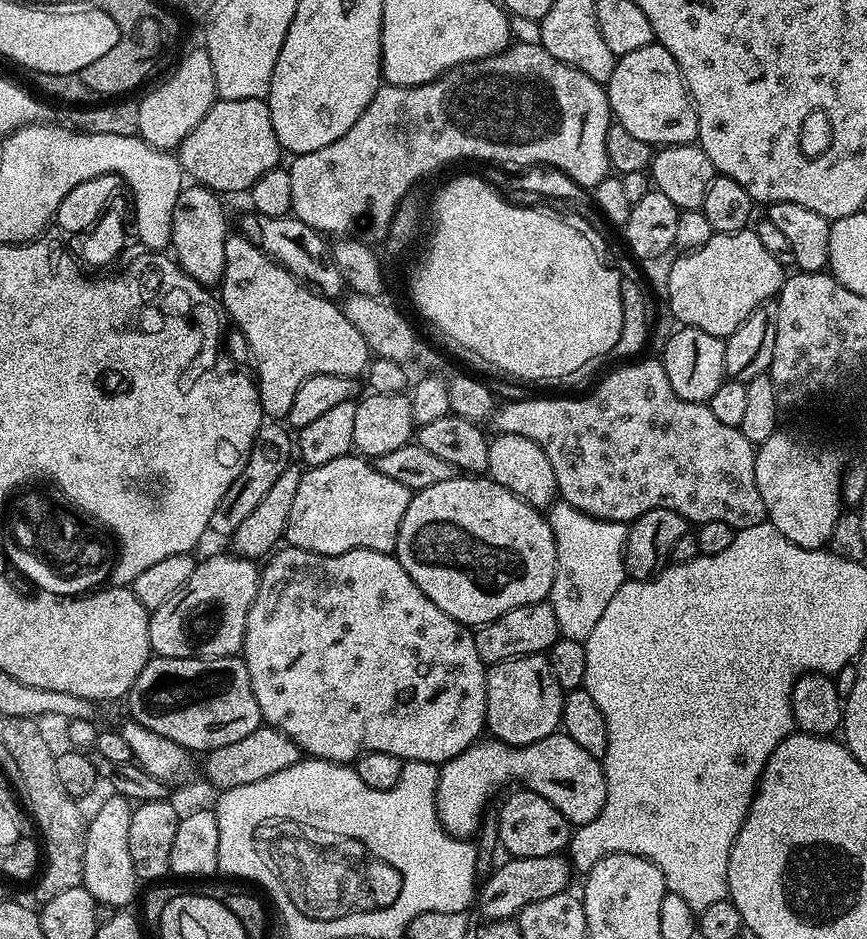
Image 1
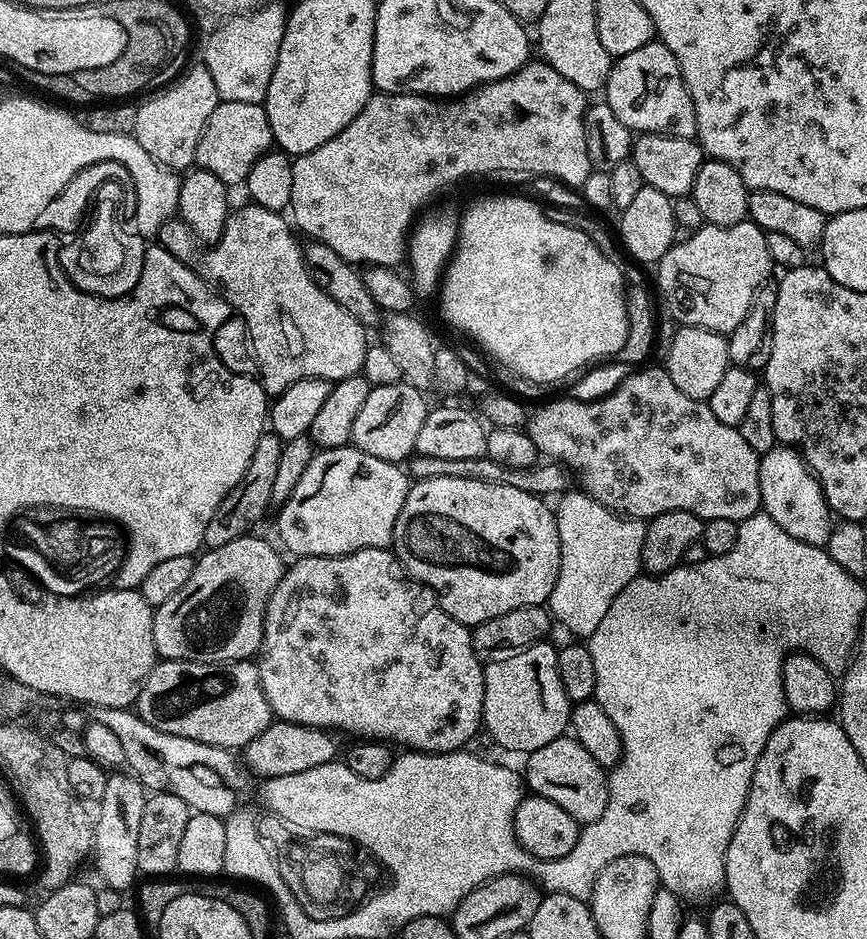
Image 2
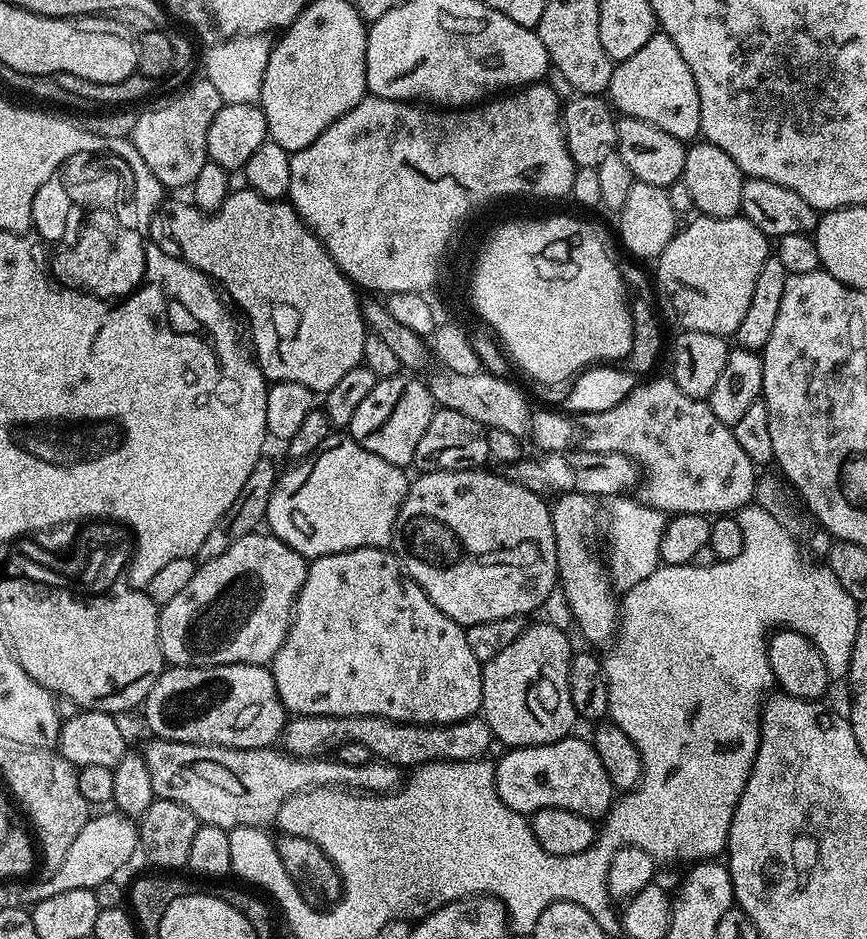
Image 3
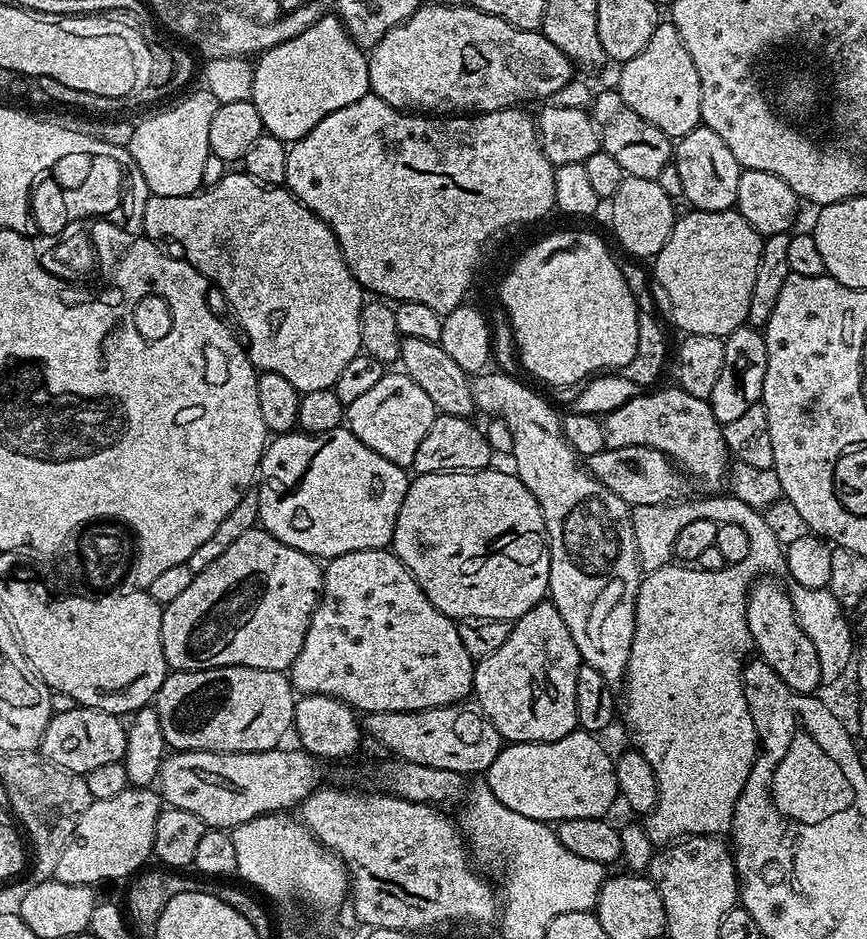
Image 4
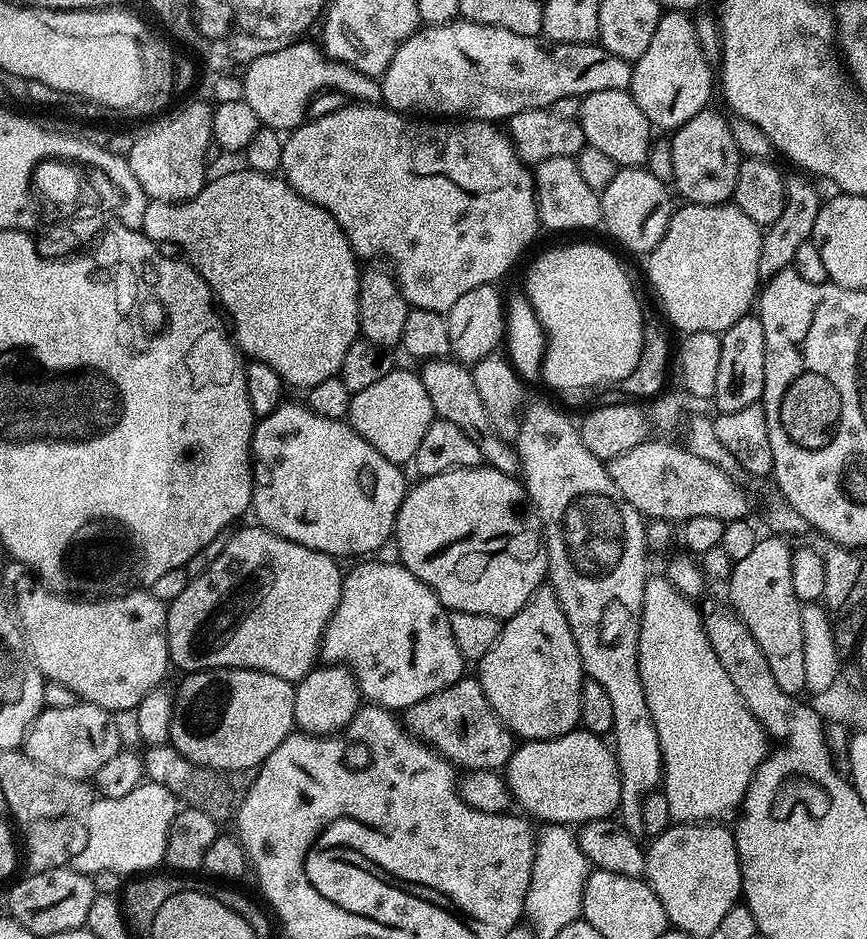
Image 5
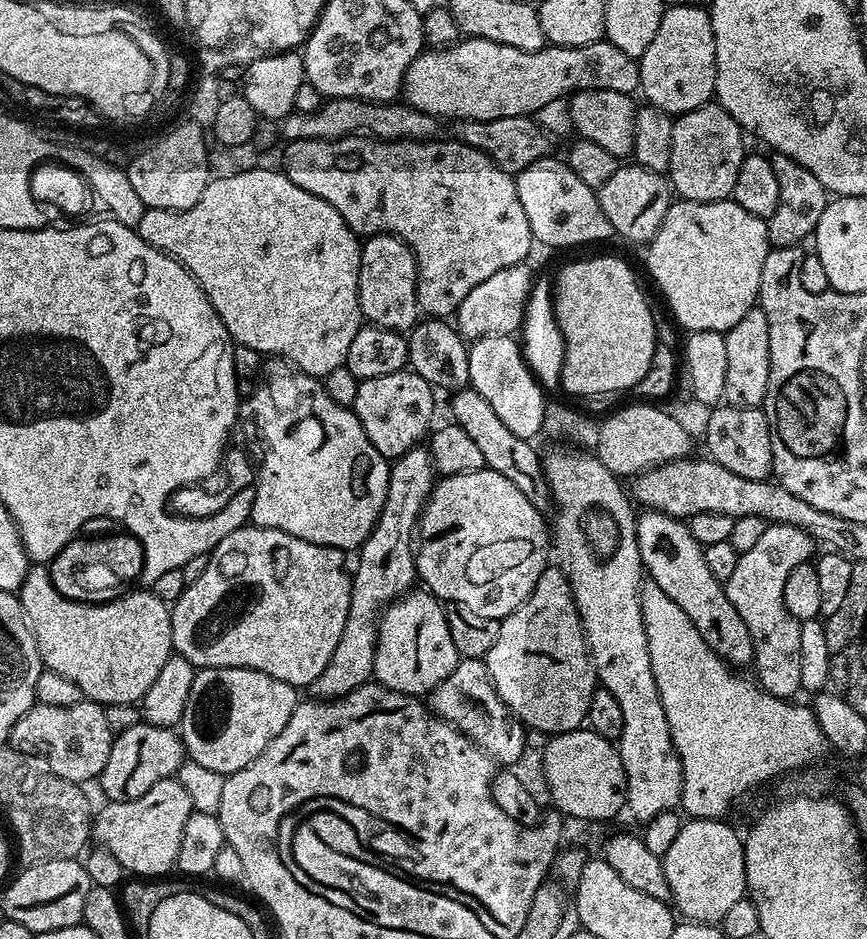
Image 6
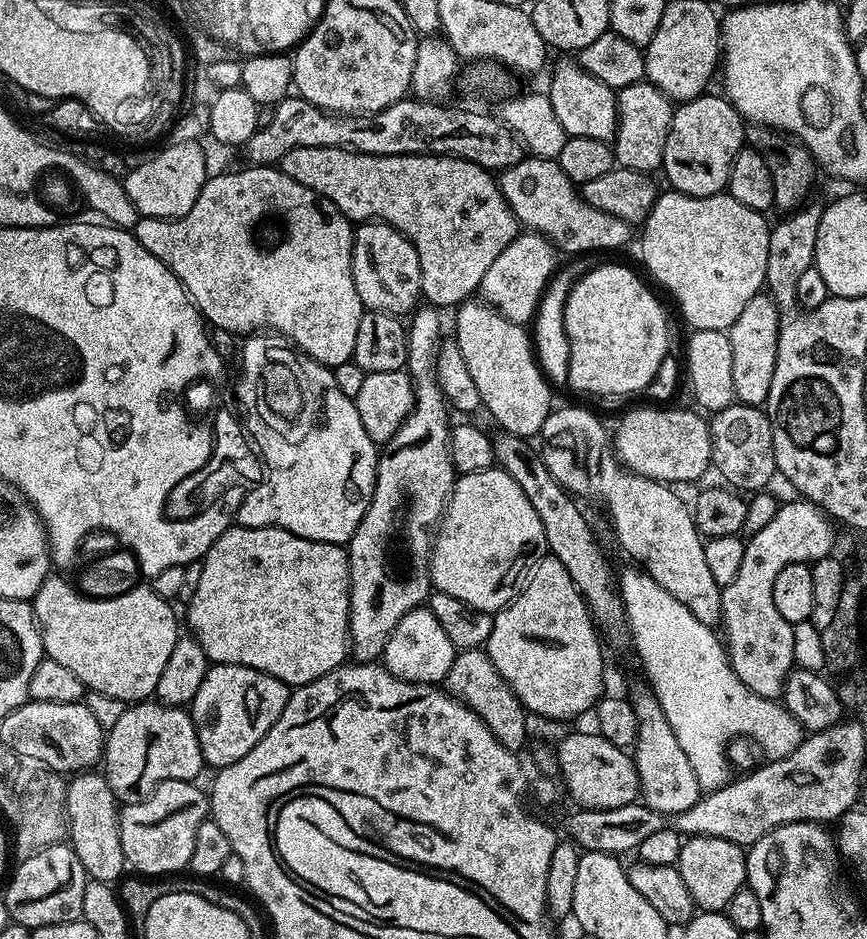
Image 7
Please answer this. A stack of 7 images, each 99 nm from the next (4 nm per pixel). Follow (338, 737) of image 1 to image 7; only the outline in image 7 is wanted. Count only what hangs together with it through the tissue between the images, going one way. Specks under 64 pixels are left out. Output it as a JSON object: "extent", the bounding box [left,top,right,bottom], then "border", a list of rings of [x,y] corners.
{"extent":[382,606,457,685],"border":[[[421,606],[410,610],[410,614],[406,614],[406,618],[394,626],[386,642],[382,663],[390,670],[390,674],[406,682],[439,685],[446,678],[457,651],[450,638],[446,638],[446,630],[442,630],[438,618],[434,618],[428,607]]]}

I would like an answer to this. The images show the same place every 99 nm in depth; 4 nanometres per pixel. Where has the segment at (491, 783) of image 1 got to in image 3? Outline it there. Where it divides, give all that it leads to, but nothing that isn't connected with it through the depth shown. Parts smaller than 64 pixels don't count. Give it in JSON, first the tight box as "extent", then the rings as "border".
{"extent":[495,739,614,818],"border":[[[572,739],[533,748],[513,748],[495,761],[496,789],[510,810],[531,814],[543,808],[561,808],[600,818],[613,807],[614,787],[593,745],[587,739]]]}

